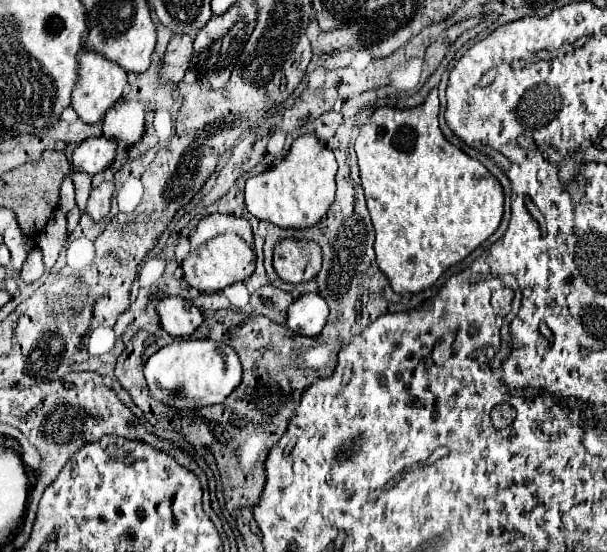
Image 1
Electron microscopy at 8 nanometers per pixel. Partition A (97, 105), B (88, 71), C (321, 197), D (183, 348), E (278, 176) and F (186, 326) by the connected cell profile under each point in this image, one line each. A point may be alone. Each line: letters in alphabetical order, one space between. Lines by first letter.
A B
C E
D
F

